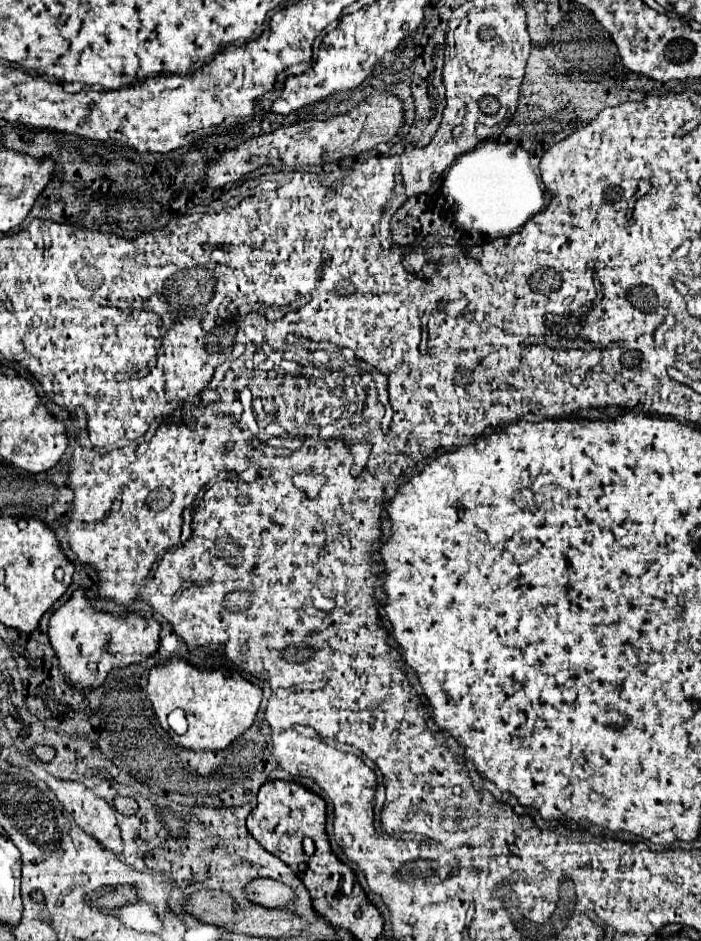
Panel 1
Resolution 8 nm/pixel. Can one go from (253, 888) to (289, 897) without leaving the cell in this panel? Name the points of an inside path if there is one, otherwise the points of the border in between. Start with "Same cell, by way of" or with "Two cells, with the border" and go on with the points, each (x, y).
Same cell, by way of (271, 890)

